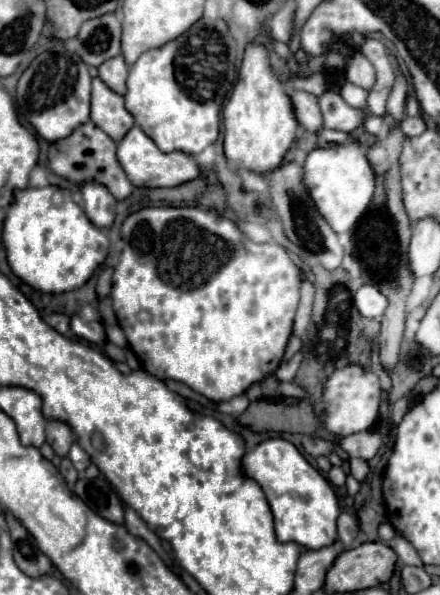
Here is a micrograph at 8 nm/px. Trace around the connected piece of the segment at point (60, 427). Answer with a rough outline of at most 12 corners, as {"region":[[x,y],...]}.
{"region":[[47,421],[47,443],[67,457],[75,435],[61,421]]}

